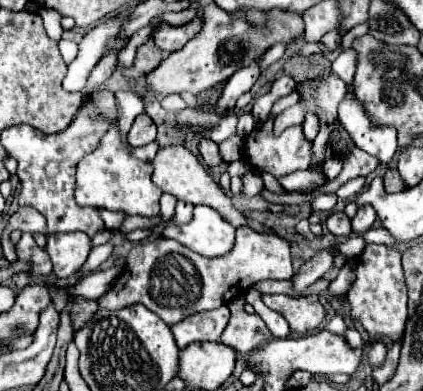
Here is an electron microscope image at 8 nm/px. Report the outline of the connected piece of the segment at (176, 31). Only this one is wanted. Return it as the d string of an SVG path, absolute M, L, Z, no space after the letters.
M200 18L182 24L182 26L162 26L156 30L154 40L160 50L180 50L184 46L184 40L190 40L194 34L200 32Z

